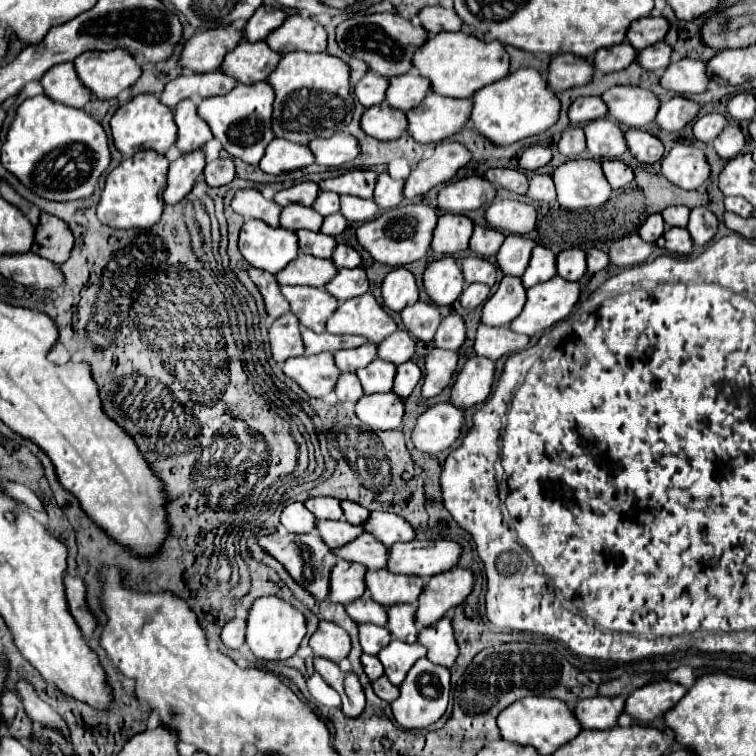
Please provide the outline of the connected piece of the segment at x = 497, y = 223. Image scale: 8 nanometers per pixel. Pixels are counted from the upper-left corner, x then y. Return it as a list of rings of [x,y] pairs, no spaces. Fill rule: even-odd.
[[[496,201],[486,209],[486,223],[492,229],[510,231],[514,235],[526,235],[536,225],[536,211],[528,203],[520,201]]]

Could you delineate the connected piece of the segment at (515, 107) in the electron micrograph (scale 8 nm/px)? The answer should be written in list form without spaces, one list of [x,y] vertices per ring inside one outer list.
[[[518,69],[472,95],[470,121],[472,127],[490,143],[512,145],[550,129],[556,123],[558,113],[560,101],[554,91],[548,91],[546,79],[534,69]]]

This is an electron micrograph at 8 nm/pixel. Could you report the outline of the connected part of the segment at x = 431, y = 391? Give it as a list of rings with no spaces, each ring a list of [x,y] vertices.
[[[432,349],[424,359],[424,383],[422,383],[422,399],[436,397],[452,379],[458,363],[456,351]]]

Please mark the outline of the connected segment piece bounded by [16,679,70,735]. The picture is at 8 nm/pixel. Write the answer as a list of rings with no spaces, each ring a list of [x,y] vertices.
[[[20,679],[16,683],[16,693],[18,693],[18,699],[22,701],[24,705],[24,711],[28,713],[28,717],[40,725],[46,725],[46,727],[52,727],[52,729],[58,729],[62,731],[64,735],[68,735],[68,727],[66,723],[60,719],[60,715],[56,715],[56,711],[46,705],[34,691],[34,687],[26,681],[26,679]]]

